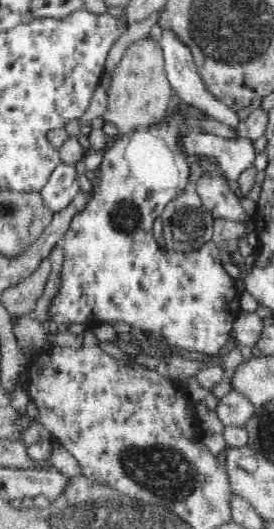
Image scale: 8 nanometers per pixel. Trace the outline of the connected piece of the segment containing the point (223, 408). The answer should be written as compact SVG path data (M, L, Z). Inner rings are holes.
M229 391L217 404L216 413L224 426L243 428L253 416L256 407L244 397L243 393Z

